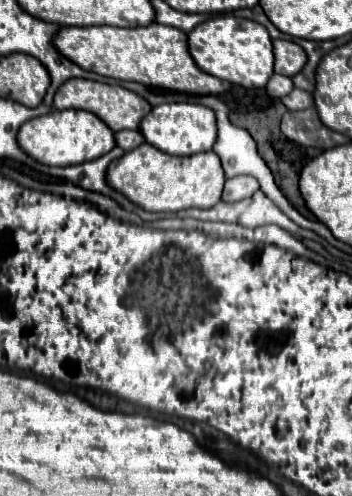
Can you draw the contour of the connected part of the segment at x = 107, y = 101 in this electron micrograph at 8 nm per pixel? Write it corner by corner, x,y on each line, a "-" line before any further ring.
68,79
64,85
60,85
60,89
54,95
54,109
58,109
58,111
64,111
64,109
90,111
96,117
100,117
116,133
122,129
138,129
142,117
148,115
152,107
146,99
142,99
140,95
136,95
124,87
106,85
106,83
98,83
98,81
90,81
90,79

